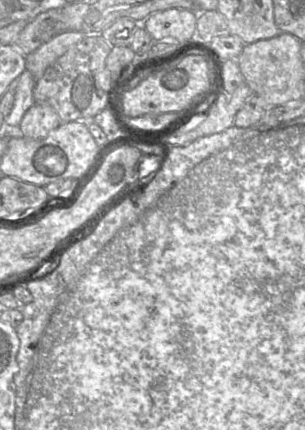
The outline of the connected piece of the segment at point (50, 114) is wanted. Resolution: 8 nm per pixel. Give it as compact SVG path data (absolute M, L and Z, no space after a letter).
M34 103L24 114L19 129L25 138L43 139L60 124L61 120L52 107Z

